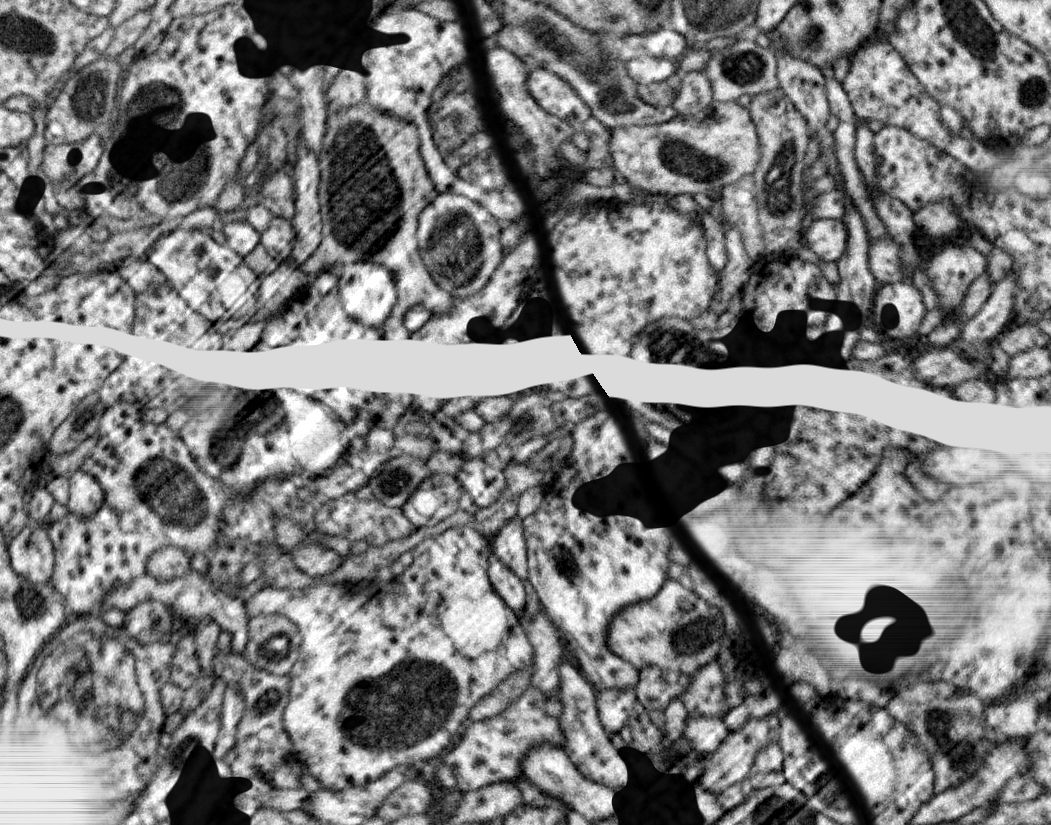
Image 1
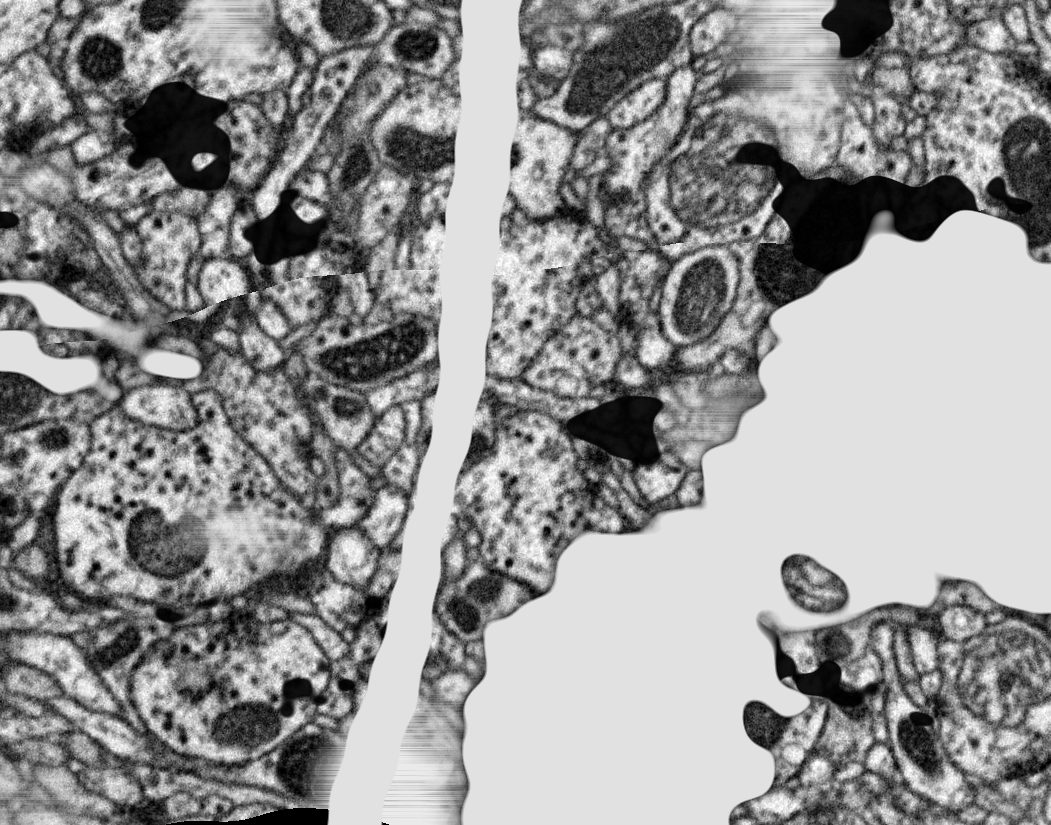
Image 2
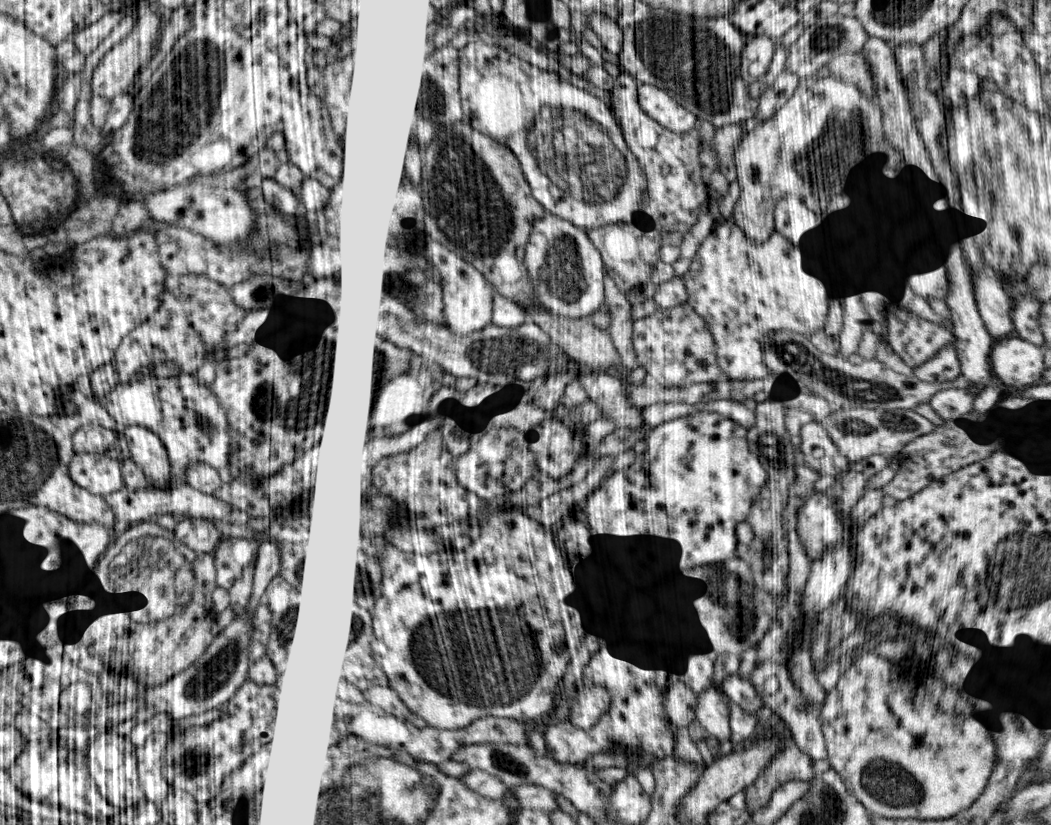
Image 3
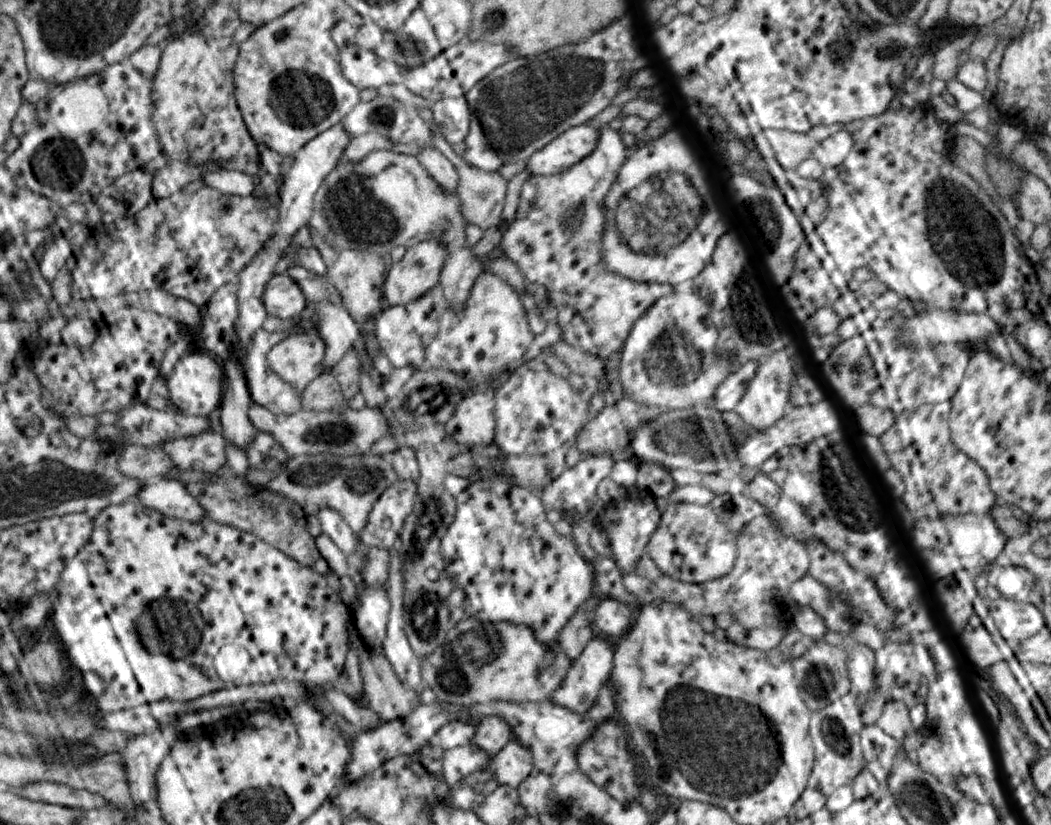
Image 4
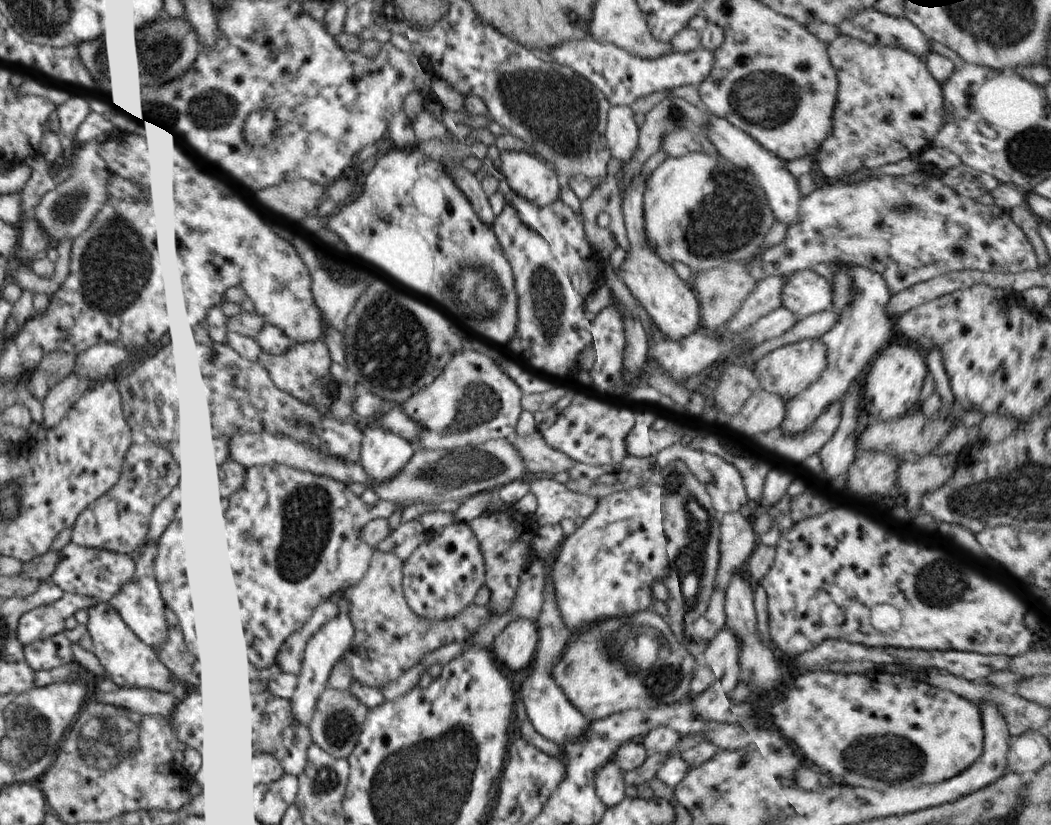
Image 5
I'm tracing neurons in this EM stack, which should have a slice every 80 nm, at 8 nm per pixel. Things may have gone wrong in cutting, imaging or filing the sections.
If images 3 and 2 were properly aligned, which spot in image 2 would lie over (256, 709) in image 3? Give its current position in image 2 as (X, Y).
(879, 795)

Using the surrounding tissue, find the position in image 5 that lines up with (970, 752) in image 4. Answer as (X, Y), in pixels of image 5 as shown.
(140, 794)

